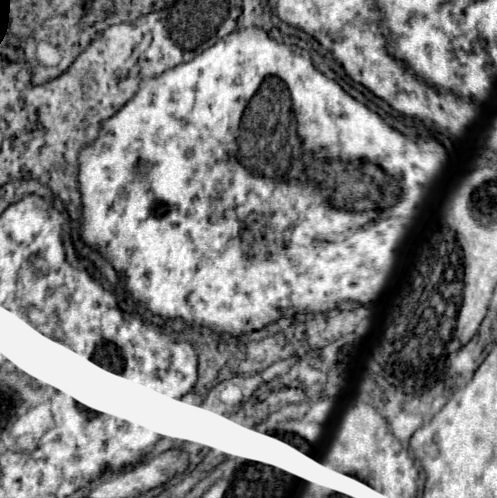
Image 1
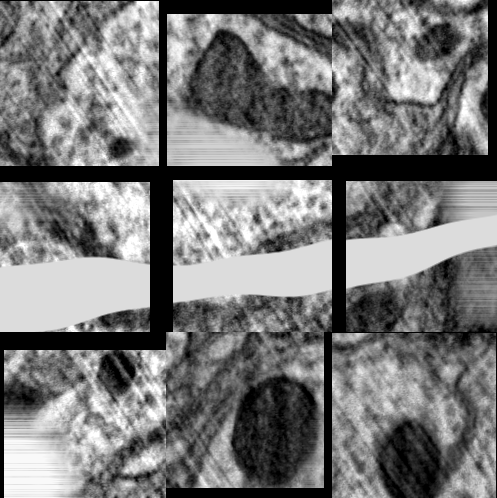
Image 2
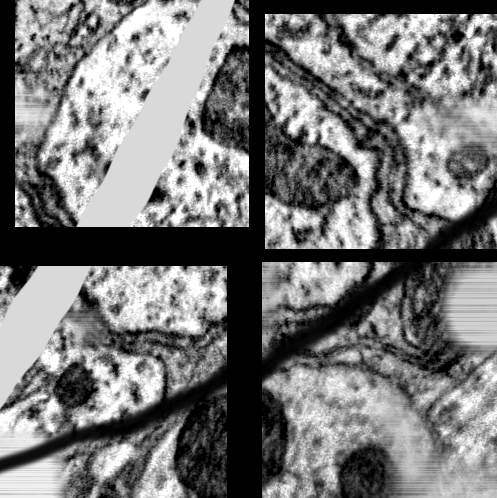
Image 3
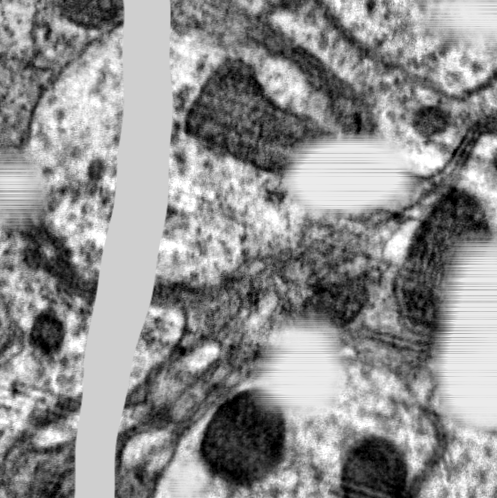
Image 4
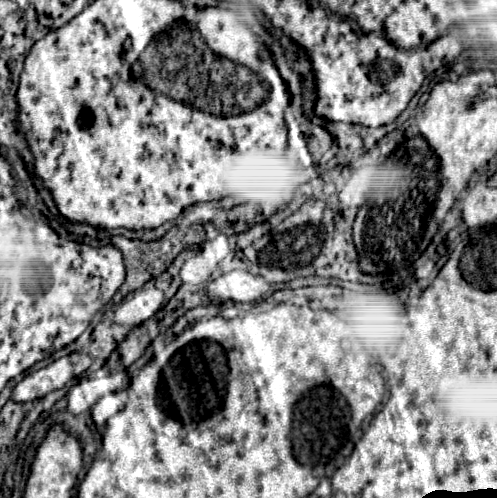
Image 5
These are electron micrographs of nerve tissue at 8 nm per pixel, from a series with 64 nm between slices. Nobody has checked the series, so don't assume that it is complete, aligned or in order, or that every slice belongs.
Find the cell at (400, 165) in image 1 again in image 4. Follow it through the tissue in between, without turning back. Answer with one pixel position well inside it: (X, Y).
(175, 210)

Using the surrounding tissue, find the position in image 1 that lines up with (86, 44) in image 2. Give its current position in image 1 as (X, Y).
(141, 96)

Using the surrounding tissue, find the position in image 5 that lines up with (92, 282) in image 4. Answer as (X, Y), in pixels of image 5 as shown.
(82, 233)

